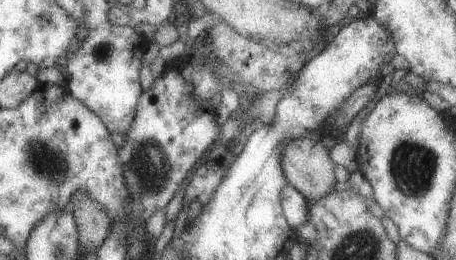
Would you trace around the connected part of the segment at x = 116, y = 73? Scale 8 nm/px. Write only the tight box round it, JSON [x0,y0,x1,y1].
[64,22,150,139]

